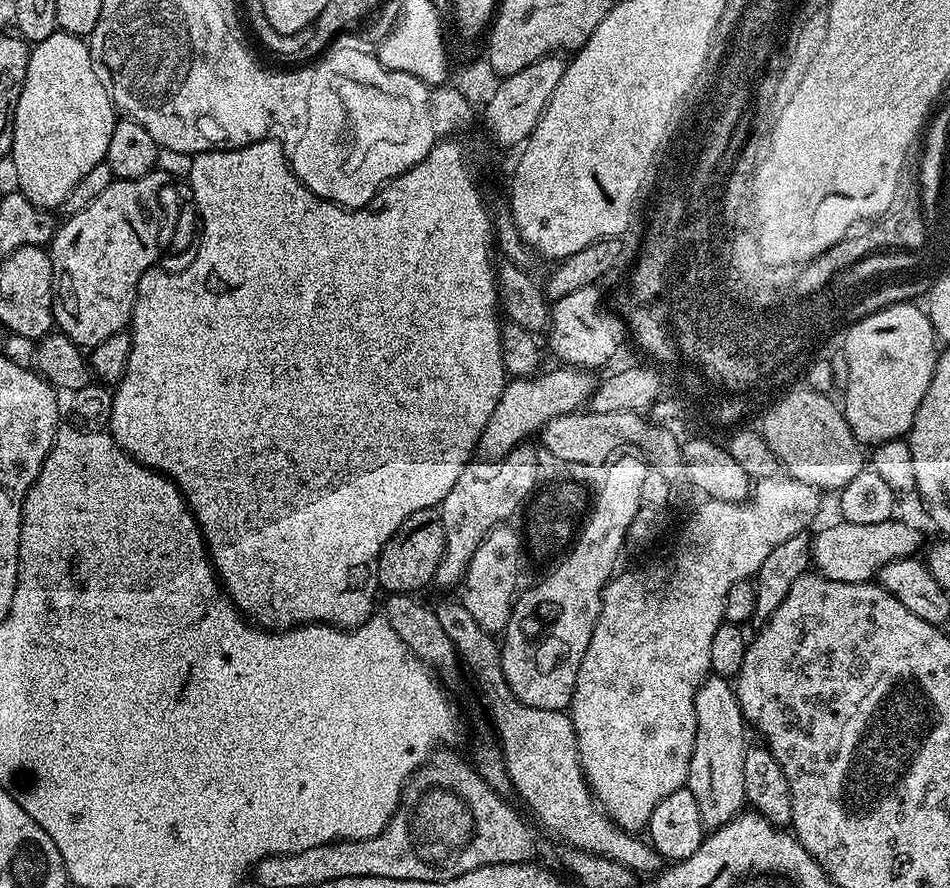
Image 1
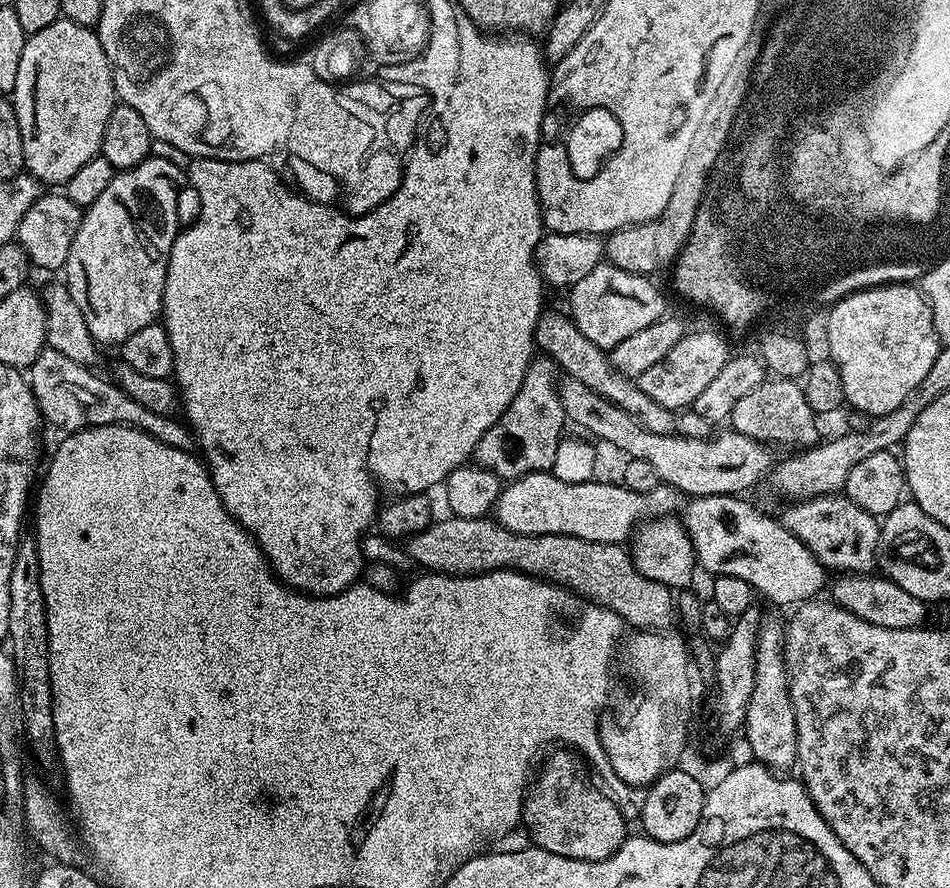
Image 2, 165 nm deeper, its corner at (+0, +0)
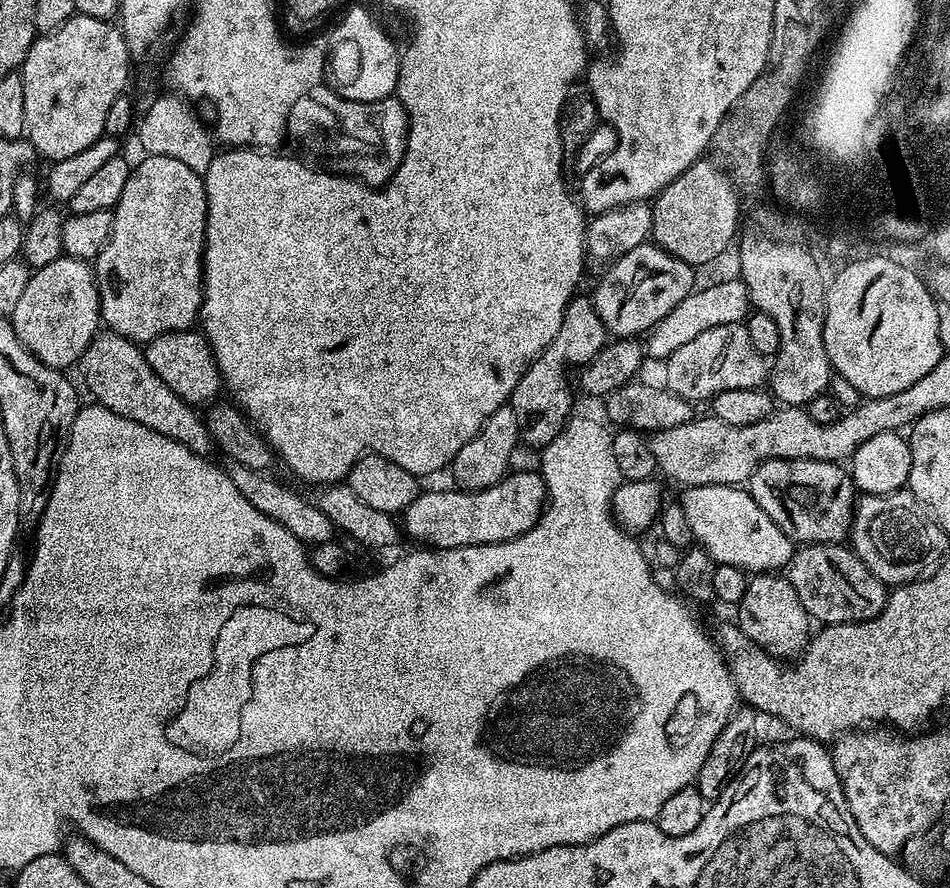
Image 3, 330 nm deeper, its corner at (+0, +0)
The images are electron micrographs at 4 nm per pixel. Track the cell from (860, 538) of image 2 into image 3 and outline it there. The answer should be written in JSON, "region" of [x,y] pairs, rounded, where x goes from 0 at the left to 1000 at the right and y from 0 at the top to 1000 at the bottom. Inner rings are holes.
{"region":[[[807,518],[794,529],[785,553],[836,610],[884,613],[894,607],[903,551],[892,526],[874,518]]]}

